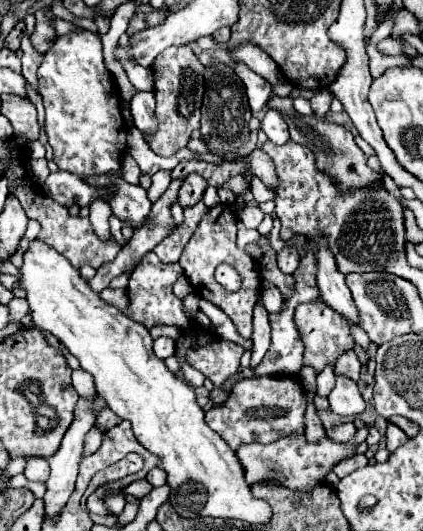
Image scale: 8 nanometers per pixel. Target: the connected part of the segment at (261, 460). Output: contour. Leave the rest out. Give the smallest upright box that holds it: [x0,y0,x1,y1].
[236,423,370,491]

